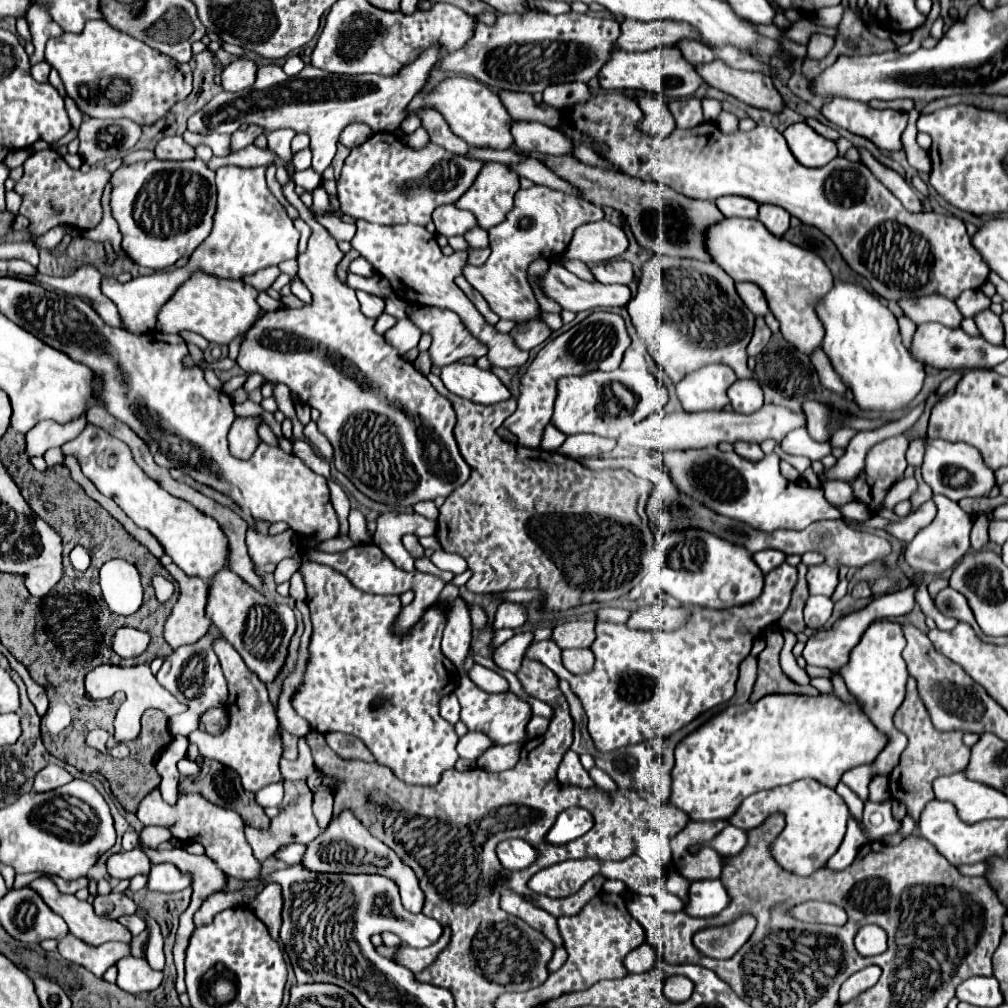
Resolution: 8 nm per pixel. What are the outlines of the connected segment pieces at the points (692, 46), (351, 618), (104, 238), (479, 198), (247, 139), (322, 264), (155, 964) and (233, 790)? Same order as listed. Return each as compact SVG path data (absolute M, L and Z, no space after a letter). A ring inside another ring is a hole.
M681 40L677 44L677 48L683 52L683 56L691 62L691 64L699 64L699 62L711 62L715 58L713 50L707 48L705 44L697 42L697 40Z
M307 562L307 604L309 604L309 610L311 610L311 620L313 620L313 636L311 636L311 648L309 648L309 666L307 666L307 676L305 676L305 684L299 688L299 692L295 694L293 698L293 706L297 710L299 716L303 716L311 728L315 732L343 732L343 734L351 734L351 736L357 736L359 740L363 740L367 744L367 748L371 750L371 754L375 756L375 762L391 768L391 772L403 780L405 784L419 784L419 786L435 786L443 772L453 768L455 762L459 760L457 756L457 750L455 750L455 744L459 738L455 738L455 730L451 724L447 724L447 720L441 718L439 714L439 702L441 698L445 698L447 694L451 694L457 684L459 684L459 674L457 674L457 668L447 660L447 656L443 656L441 652L441 638L443 638L443 628L445 628L445 622L447 622L447 606L445 604L433 604L431 608L427 608L425 616L421 618L421 622L409 632L409 636L403 636L403 638L397 638L391 634L391 624L395 620L395 616L399 614L399 608L401 608L401 602L397 596L373 596L373 594L365 594L361 590L357 590L349 580L345 580L345 576L341 572L335 572L333 568L327 568L327 566L321 566L317 562ZM383 698L383 704L377 706L375 702Z
M107 184L107 188L105 188L105 192L103 192L103 208L105 208L105 214L103 214L103 220L101 220L101 224L95 228L95 230L87 230L87 232L83 232L83 236L87 236L87 238L91 238L91 240L97 240L97 242L111 242L111 246L113 246L113 250L119 254L119 256L127 256L127 252L121 248L121 232L119 232L119 228L117 228L117 222L113 220L113 216L111 216L111 210L109 210L109 184Z
M483 162L475 184L455 202L457 208L477 216L481 228L497 226L513 208L513 196L519 190L519 176L507 164Z
M249 126L247 130L237 130L235 134L231 134L231 152L239 150L239 148L245 148L247 144L255 142L255 138L261 132L263 132L263 128L259 128L259 126Z
M289 182L283 188L283 194L311 228L307 252L297 256L297 276L311 290L313 304L307 308L279 308L275 312L267 312L249 332L245 332L237 356L239 366L247 374L261 374L265 380L287 384L289 390L301 398L301 402L307 402L321 412L317 426L335 450L335 468L345 474L367 498L397 508L413 506L423 500L435 500L439 496L447 498L451 490L465 484L469 478L469 466L461 458L453 438L455 410L451 408L451 402L413 368L411 362L401 360L401 356L387 346L385 338L373 330L375 320L363 316L355 290L339 282L335 276L335 268L343 258L343 252L337 248L335 238L317 222L315 212L301 202L293 188L295 184Z
M139 908L136 914L149 924L149 930L151 930L149 944L147 944L147 952L145 952L147 956L145 958L147 958L147 962L149 962L149 966L153 970L163 970L165 956L163 956L163 936L159 932L159 926L157 926L157 922L142 908Z
M189 746L187 758L195 760L195 762L199 764L201 772L199 772L199 776L197 776L193 782L183 782L183 784L179 786L181 792L199 792L205 800L209 800L209 802L213 802L213 804L219 804L219 806L223 806L223 808L233 808L233 810L243 818L243 822L245 822L247 826L253 826L253 828L259 828L259 830L267 830L267 828L271 826L269 816L267 816L265 810L255 802L255 794L243 790L239 776L237 776L235 772L231 772L231 768L225 768L223 764L219 764L219 762L215 762L215 760L209 760L209 758L199 756L197 746Z

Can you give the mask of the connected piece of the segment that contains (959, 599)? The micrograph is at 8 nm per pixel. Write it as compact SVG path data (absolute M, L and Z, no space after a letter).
M947 586L945 590L941 590L941 592L937 594L937 598L935 598L935 606L937 606L945 616L953 616L953 618L957 618L957 620L961 620L961 622L969 622L969 624L973 626L973 630L977 632L977 636L983 636L981 630L979 630L979 626L977 626L977 622L975 622L975 618L973 618L973 612L971 612L967 600L965 600L957 590L953 590L953 588L949 588L949 586Z

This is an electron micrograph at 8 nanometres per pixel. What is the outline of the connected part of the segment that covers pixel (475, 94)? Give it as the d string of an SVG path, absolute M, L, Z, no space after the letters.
M453 76L443 80L431 94L417 94L407 110L415 110L421 106L431 106L437 112L445 116L449 122L451 130L463 138L469 146L475 148L493 148L493 150L511 150L515 146L513 136L511 136L511 114L503 110L503 104L499 96L485 84L481 84L475 78L463 78L463 76Z

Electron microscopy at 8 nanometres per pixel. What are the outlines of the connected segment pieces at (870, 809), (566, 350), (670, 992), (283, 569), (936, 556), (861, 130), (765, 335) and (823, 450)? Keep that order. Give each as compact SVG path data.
M873 800L865 802L865 812L863 812L863 822L869 830L869 840L881 840L887 834L895 834L901 824L897 824L891 818L891 800L875 804Z
M591 312L583 322L571 326L567 332L559 334L555 340L551 340L537 352L537 358L531 362L531 366L521 378L521 396L517 400L517 410L503 422L503 426L517 436L519 446L539 448L543 440L543 430L551 420L557 380L563 376L577 376L591 370L615 370L621 364L623 352L629 344L631 338L619 314Z
M669 976L665 980L665 996L671 1002L685 1002L693 992L693 984L689 978L683 976Z
M287 558L287 560L281 560L279 564L277 564L277 568L275 568L275 582L277 584L281 584L281 582L285 582L285 580L289 580L291 578L291 574L299 568L301 564L297 564L295 560L291 560L291 558Z
M935 494L933 502L937 504L935 520L927 528L919 530L917 536L909 544L905 544L903 558L905 558L907 564L911 564L911 570L917 576L943 574L943 572L951 570L957 564L957 560L971 550L969 548L969 532L971 532L971 526L973 526L973 518L969 514L965 514L957 502L953 502L945 496Z
M833 98L831 102L823 104L821 114L833 122L839 128L845 128L857 136L863 136L867 140L871 140L875 146L883 148L883 150L899 150L901 148L901 134L907 126L909 114L907 112L897 112L897 110L877 110L871 108L869 104L863 102L853 102L853 100L843 100L843 98Z
M757 316L757 322L755 322L755 334L753 334L753 338L751 338L751 342L749 342L749 348L747 348L749 356L761 354L761 350L763 350L763 348L767 346L767 342L769 342L769 338L771 338L771 330L767 328L765 320L763 320L761 316Z
M795 428L793 432L789 432L783 440L783 450L787 454L799 454L799 456L807 456L809 460L821 460L823 456L831 454L831 446L829 442L815 442L807 428Z

